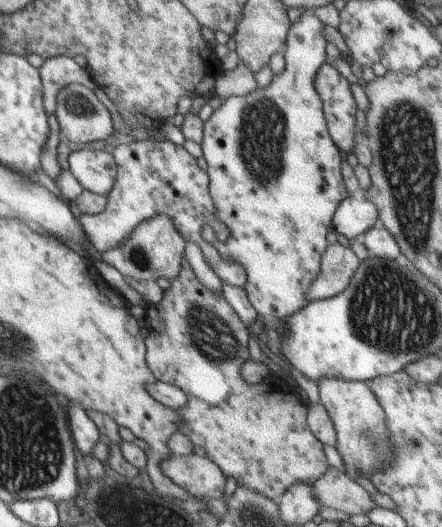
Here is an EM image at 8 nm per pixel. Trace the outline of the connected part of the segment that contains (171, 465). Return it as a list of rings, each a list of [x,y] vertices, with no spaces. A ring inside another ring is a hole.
[[[194,454],[168,456],[160,462],[160,469],[169,480],[185,488],[190,496],[201,499],[222,499],[225,474],[208,457]]]

